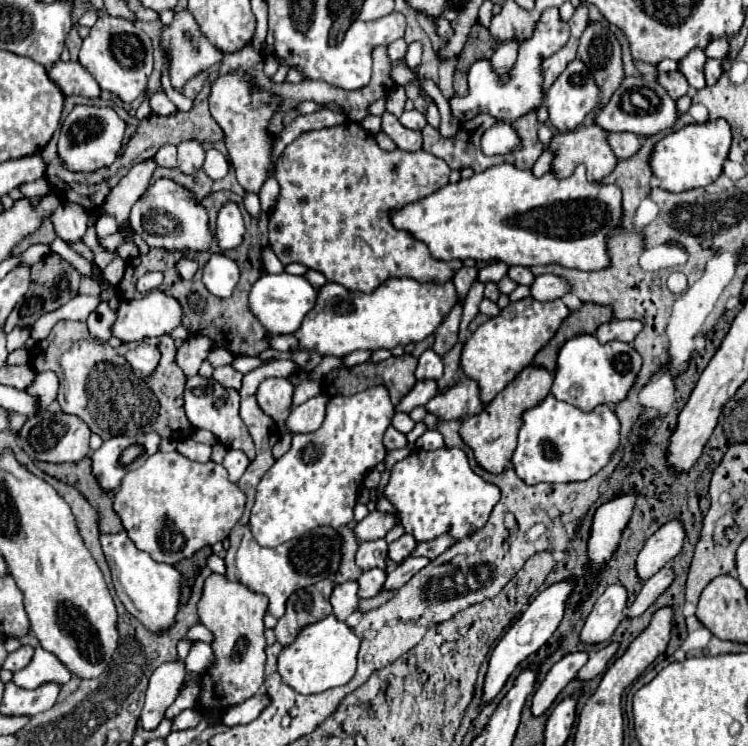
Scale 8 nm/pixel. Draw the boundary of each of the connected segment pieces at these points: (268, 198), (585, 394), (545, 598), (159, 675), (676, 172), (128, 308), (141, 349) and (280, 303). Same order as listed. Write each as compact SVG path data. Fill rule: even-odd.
M269 178L261 192L259 192L259 200L261 200L261 208L265 214L273 212L273 206L277 204L277 198L279 198L279 182L275 178Z
M577 334L569 338L559 352L551 394L557 400L581 408L583 412L589 412L599 404L617 404L627 396L639 368L641 356L631 344L625 342L599 344L593 334Z
M569 580L551 584L549 588L545 588L529 606L527 610L515 620L515 624L505 632L505 636L501 638L501 642L495 646L491 658L489 658L489 670L485 676L485 684L483 684L483 696L481 696L481 706L487 706L505 686L507 678L511 676L511 672L519 666L519 662L523 662L527 656L535 654L547 640L549 636L555 632L555 628L559 626L561 618L563 618L563 610L565 610L565 600L571 594L573 584Z
M183 660L161 664L153 672L153 676L149 678L145 706L141 712L141 726L145 730L157 728L157 724L163 720L165 710L175 702L179 688L185 682L185 676L187 676L187 670Z
M707 120L703 124L687 124L665 138L661 138L653 146L653 154L649 158L649 168L653 176L659 178L659 186L667 192L685 192L691 188L711 184L723 170L723 160L727 158L731 146L731 128L727 120Z
M151 290L139 300L127 300L117 312L113 336L123 342L171 334L183 318L181 304L161 290Z
M139 344L137 348L129 350L125 354L125 358L133 368L137 368L145 376L149 376L155 370L155 366L159 364L159 350L157 350L157 346L151 346L151 344Z
M287 272L281 274L263 274L249 292L249 310L265 326L269 334L293 334L305 314L315 306L317 290L305 280L305 276L293 276Z

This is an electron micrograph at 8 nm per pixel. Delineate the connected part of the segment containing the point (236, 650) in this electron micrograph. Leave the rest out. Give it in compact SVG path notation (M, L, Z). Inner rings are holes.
M211 574L203 584L203 594L197 604L199 620L207 626L215 640L211 642L213 648L213 662L201 674L201 694L199 694L199 708L207 712L223 714L235 704L241 704L253 698L259 688L263 686L263 670L265 670L265 636L263 636L263 616L267 612L267 598L249 590L241 582L231 582L223 574Z

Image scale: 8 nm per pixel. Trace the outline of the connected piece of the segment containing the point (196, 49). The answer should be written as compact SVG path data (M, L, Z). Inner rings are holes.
M189 12L175 14L173 24L163 28L163 48L171 48L171 84L177 90L213 58L223 58L223 52L207 42Z

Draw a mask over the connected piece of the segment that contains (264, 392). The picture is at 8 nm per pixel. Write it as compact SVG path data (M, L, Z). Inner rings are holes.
M267 378L261 382L257 390L257 402L261 410L273 418L273 422L279 426L281 434L287 434L287 416L293 408L293 384L283 378Z

